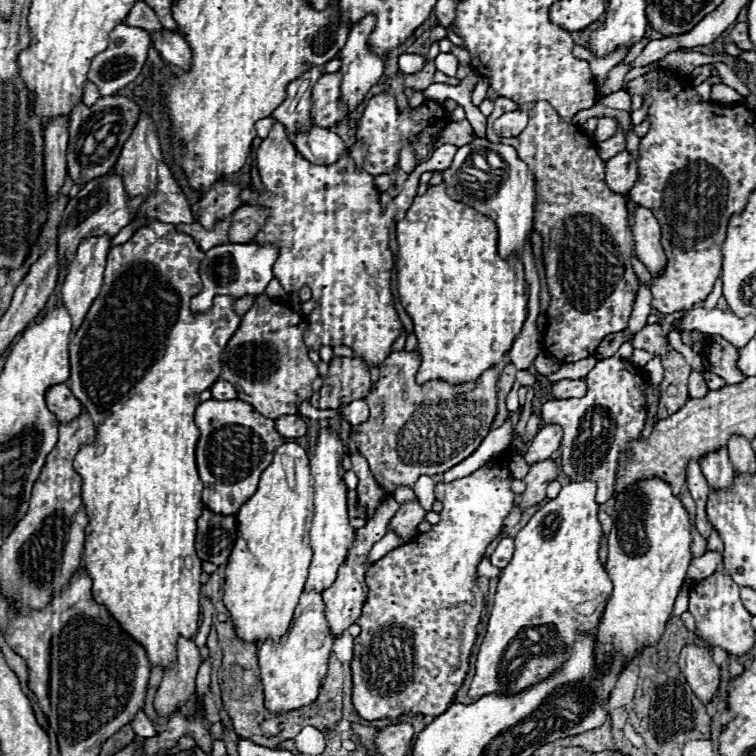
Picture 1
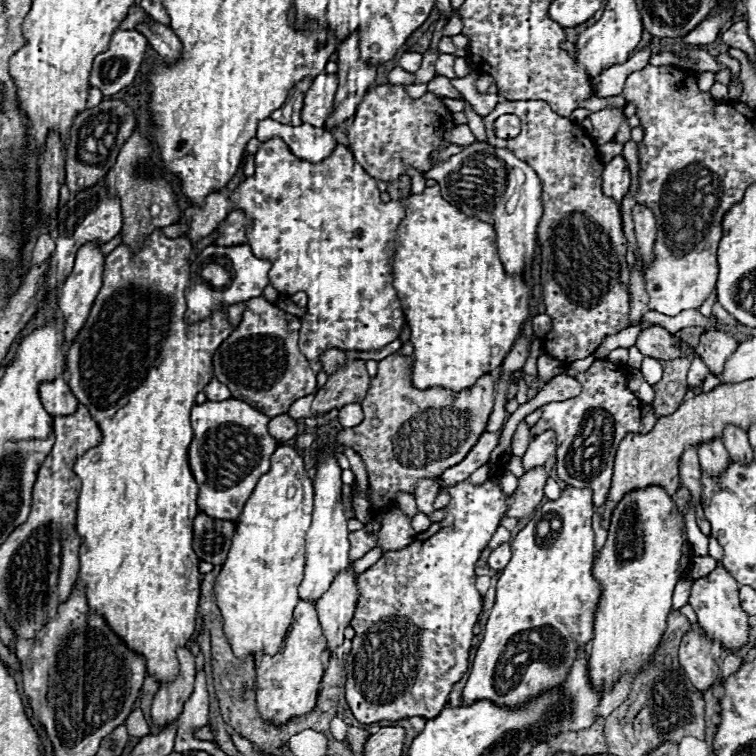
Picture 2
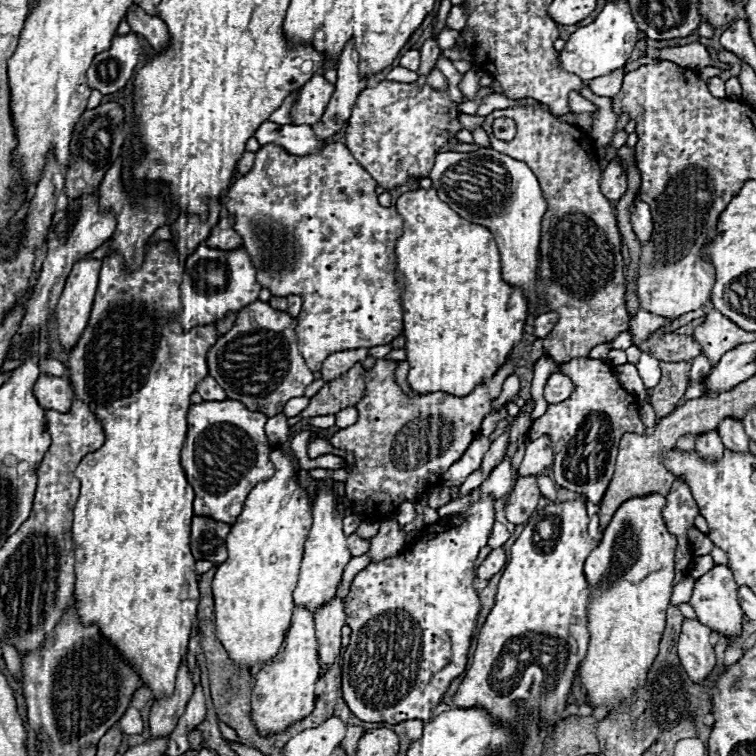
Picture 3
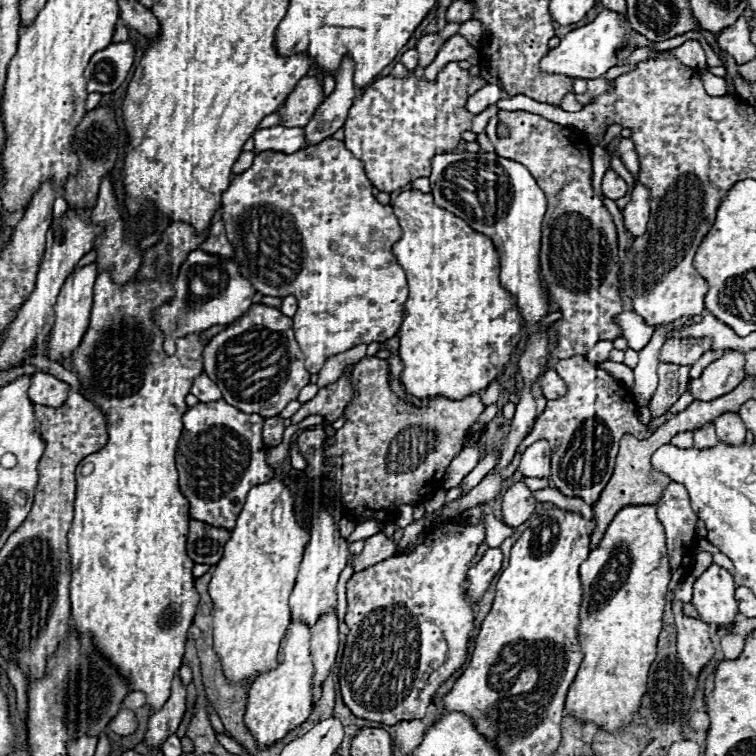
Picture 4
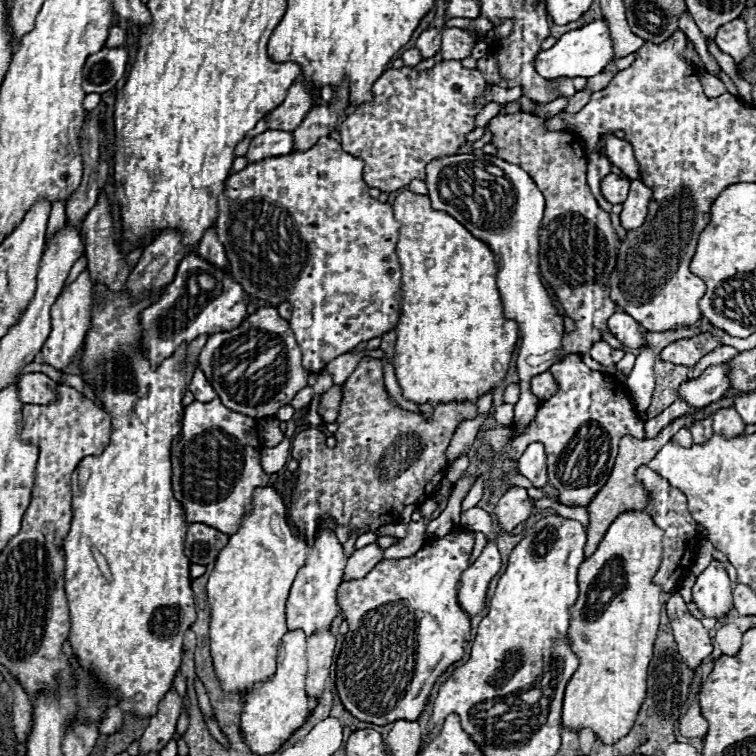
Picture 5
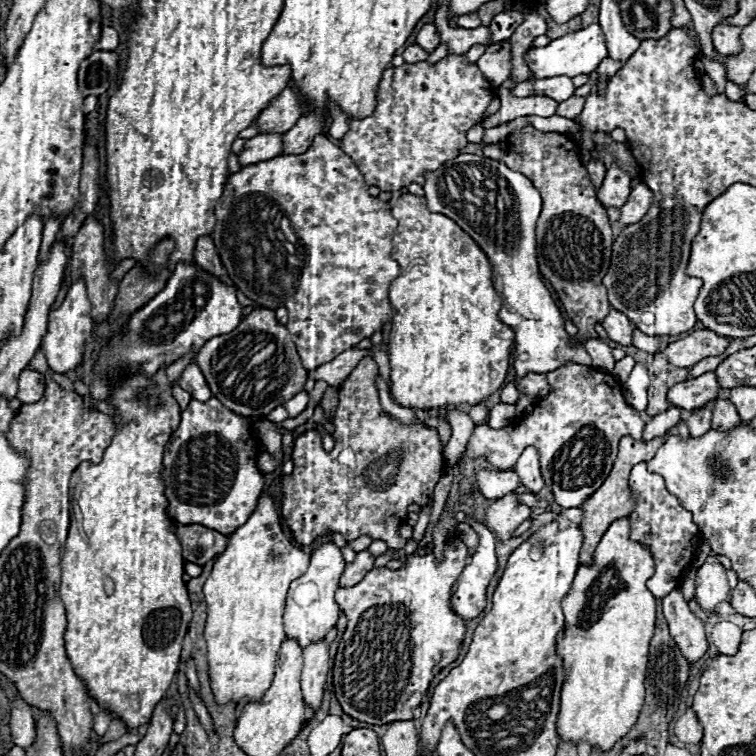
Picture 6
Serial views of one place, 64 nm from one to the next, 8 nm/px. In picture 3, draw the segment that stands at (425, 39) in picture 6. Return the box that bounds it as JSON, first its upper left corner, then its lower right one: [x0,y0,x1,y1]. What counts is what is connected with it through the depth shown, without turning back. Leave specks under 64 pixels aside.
[418,38,440,76]

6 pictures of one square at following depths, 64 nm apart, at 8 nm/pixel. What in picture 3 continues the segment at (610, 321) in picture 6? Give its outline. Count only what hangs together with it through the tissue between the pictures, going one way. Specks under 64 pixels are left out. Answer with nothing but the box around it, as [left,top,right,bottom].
[628,310,672,346]

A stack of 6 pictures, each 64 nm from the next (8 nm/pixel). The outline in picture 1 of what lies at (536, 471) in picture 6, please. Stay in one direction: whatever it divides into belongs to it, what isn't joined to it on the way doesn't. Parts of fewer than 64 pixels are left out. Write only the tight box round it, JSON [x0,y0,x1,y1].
[524,424,562,466]

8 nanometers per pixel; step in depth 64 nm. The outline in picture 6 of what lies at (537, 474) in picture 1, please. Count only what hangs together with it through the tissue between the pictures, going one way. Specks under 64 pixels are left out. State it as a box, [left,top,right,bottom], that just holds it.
[484,492,530,542]

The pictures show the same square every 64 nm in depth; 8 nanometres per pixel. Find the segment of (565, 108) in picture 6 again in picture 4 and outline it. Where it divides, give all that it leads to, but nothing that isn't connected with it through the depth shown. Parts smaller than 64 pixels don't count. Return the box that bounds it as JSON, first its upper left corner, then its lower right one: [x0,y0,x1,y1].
[576,78,612,106]

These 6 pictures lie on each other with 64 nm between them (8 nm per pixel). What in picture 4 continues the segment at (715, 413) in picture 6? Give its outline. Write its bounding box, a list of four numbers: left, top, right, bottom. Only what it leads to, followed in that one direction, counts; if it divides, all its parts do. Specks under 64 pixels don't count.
[714,412,746,444]

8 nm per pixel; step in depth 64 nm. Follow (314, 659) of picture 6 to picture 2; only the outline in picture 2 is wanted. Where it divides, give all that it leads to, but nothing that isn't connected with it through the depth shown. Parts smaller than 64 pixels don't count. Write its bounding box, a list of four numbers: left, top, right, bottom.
[316,568,358,656]

